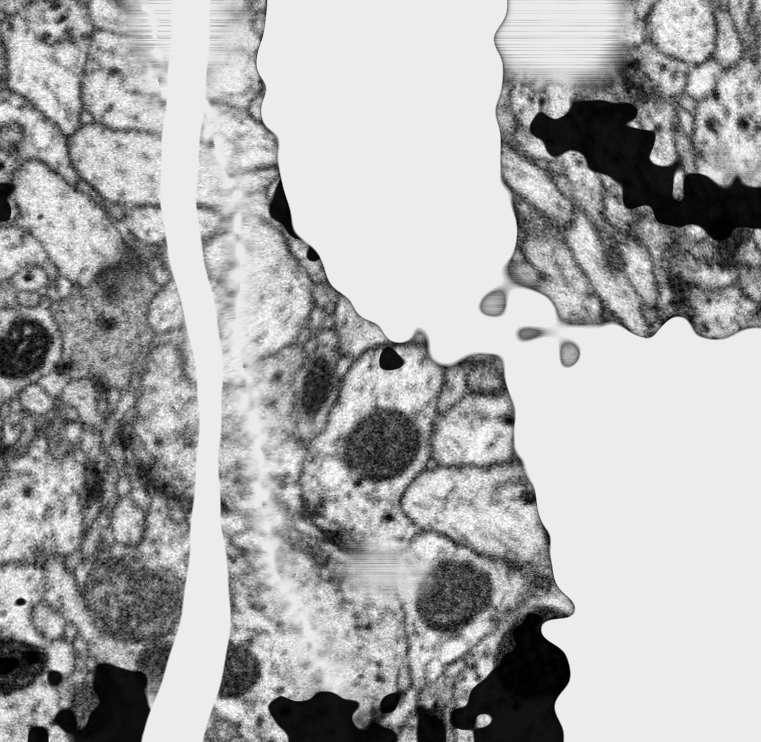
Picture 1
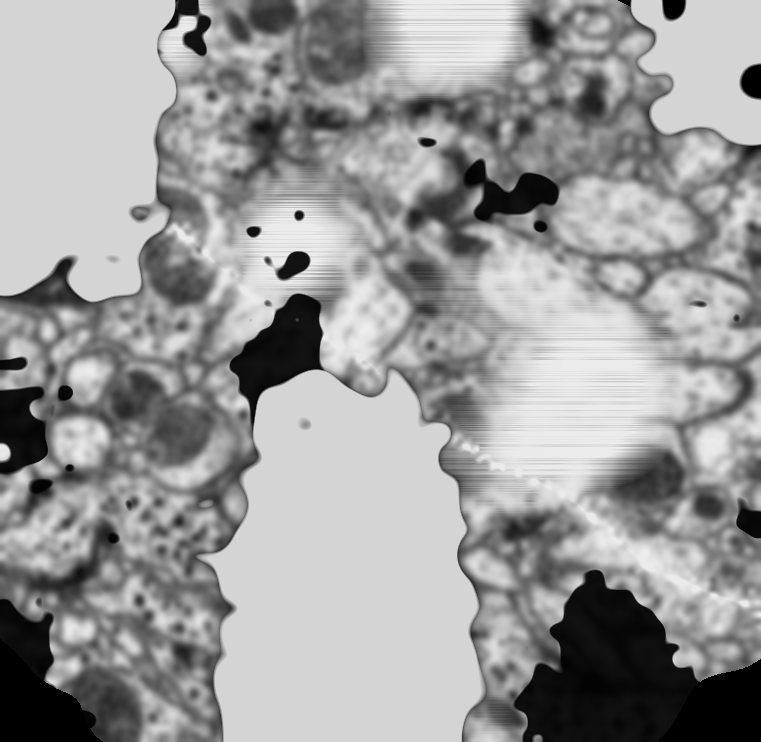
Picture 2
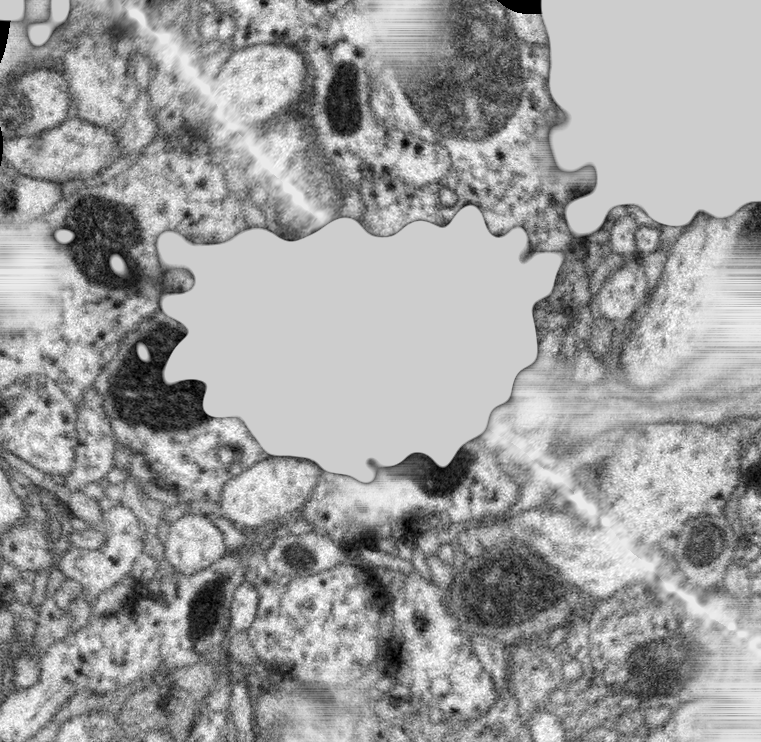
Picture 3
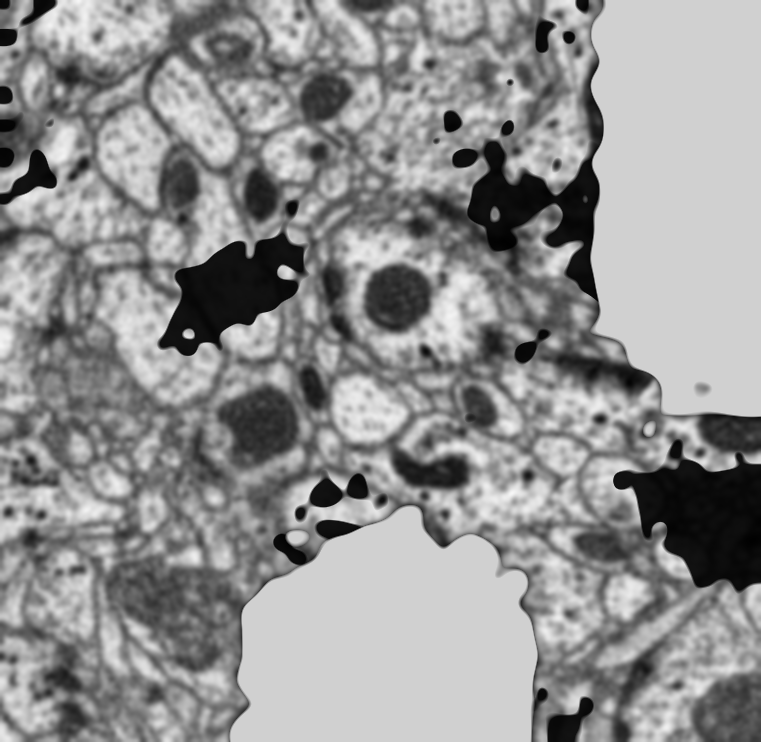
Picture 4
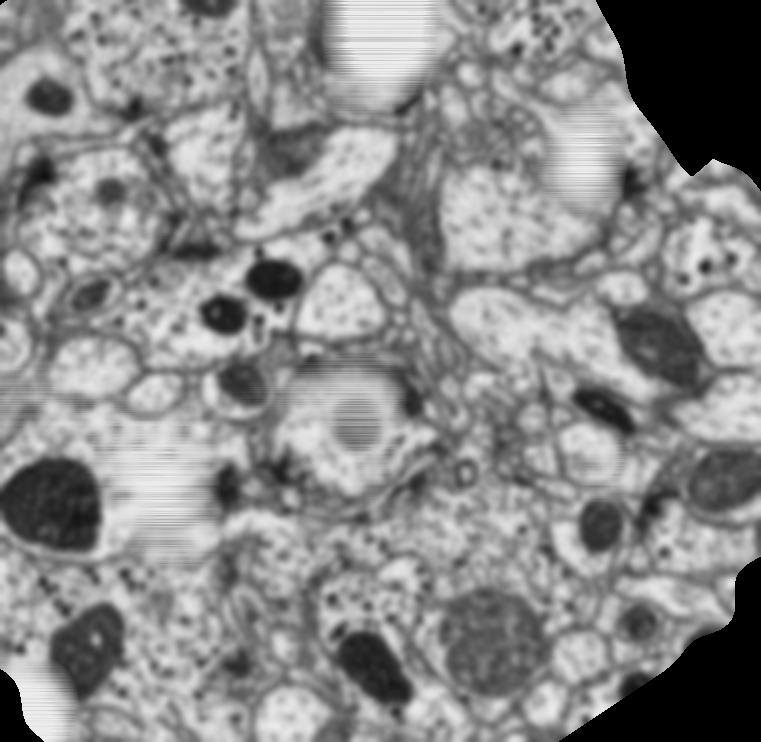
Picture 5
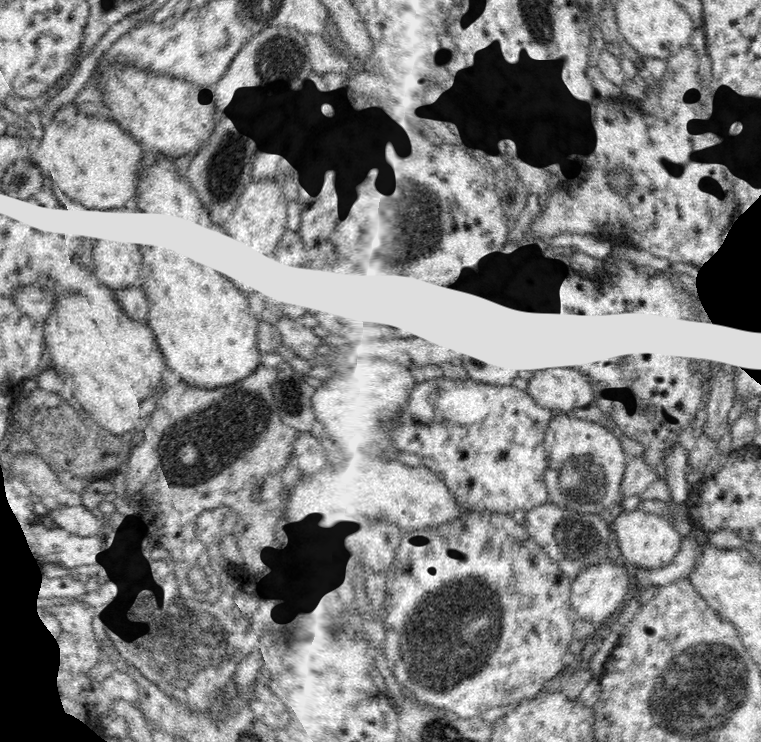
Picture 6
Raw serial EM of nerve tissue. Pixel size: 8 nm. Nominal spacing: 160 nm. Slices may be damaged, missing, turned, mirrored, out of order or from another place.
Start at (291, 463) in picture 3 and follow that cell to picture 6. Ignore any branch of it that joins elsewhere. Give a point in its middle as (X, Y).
(585, 465)

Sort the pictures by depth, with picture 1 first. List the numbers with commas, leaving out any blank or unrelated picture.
1, 2, 6, 4, 5, 3

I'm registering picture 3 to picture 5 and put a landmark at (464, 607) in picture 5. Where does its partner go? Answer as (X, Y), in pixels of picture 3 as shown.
(447, 110)

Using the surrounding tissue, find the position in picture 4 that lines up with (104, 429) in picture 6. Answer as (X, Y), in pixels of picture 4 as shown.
(133, 367)

